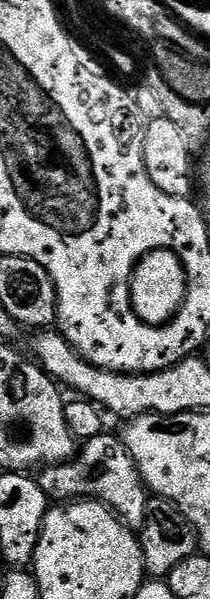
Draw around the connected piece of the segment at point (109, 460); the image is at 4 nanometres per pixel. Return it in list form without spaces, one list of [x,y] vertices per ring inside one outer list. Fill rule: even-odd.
[[[104,433],[86,440],[82,447],[74,457],[54,465],[44,466],[40,470],[43,472],[38,472],[39,484],[47,494],[48,500],[74,501],[80,497],[94,496],[100,503],[107,504],[112,511],[121,516],[128,527],[142,528],[147,519],[149,492],[139,466],[135,464],[122,438],[118,434]]]

